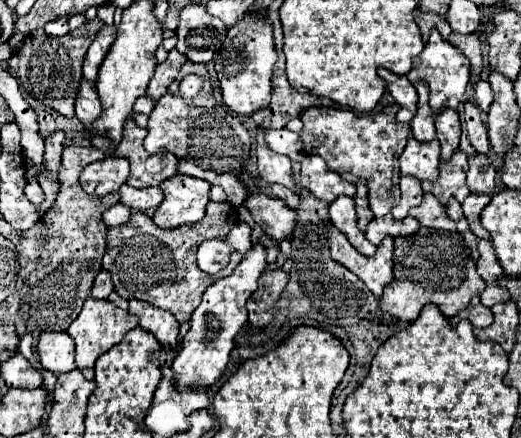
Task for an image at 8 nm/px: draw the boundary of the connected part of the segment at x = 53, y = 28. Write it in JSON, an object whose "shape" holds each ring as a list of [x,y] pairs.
{"shape":[[[57,18],[55,22],[49,22],[45,26],[45,32],[47,32],[47,36],[65,36],[69,32],[67,18]]]}

